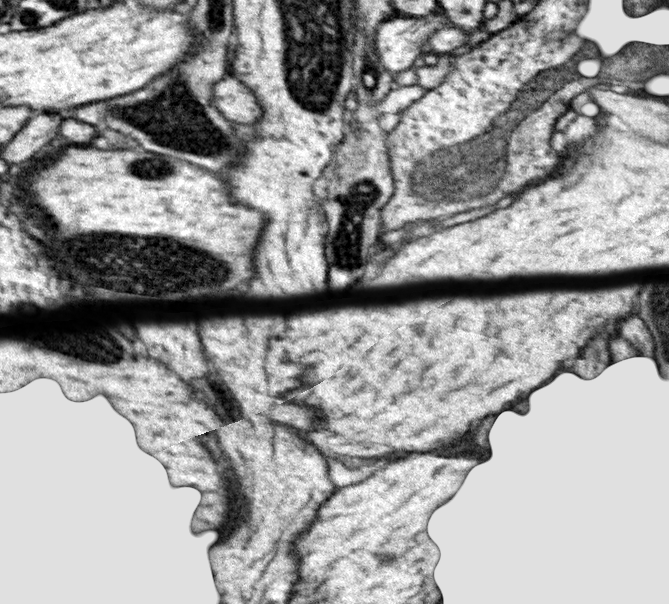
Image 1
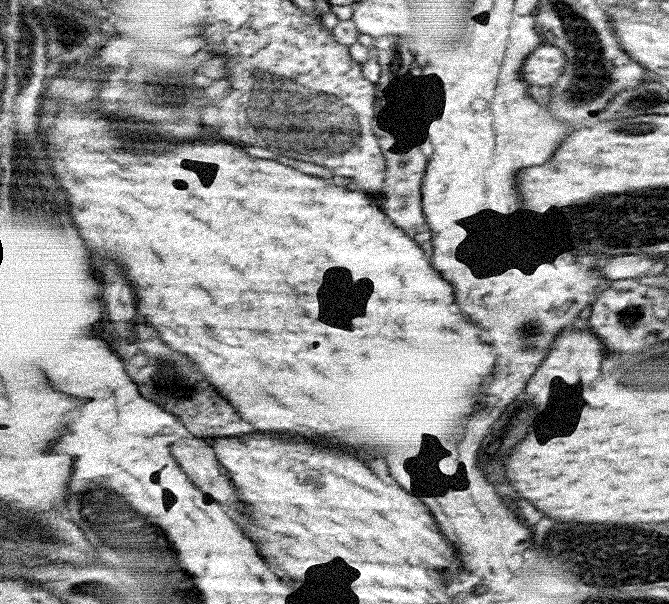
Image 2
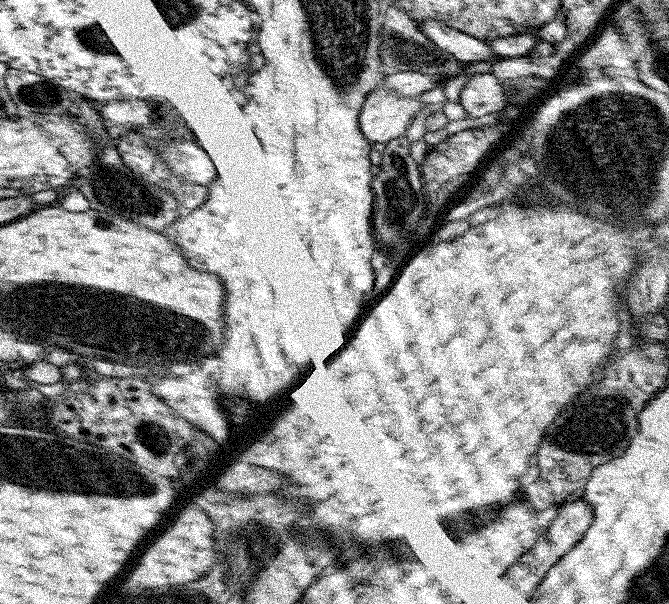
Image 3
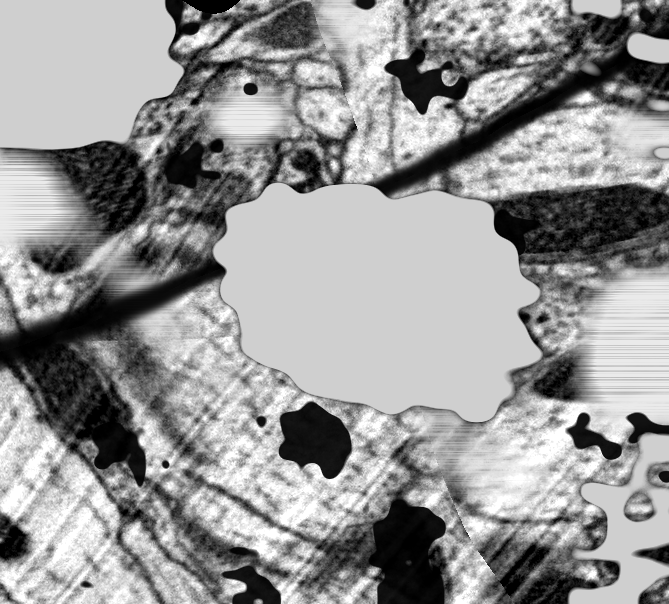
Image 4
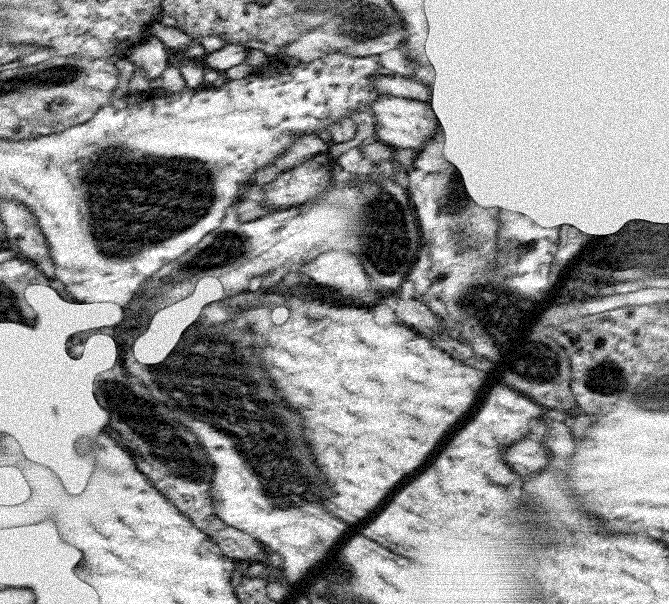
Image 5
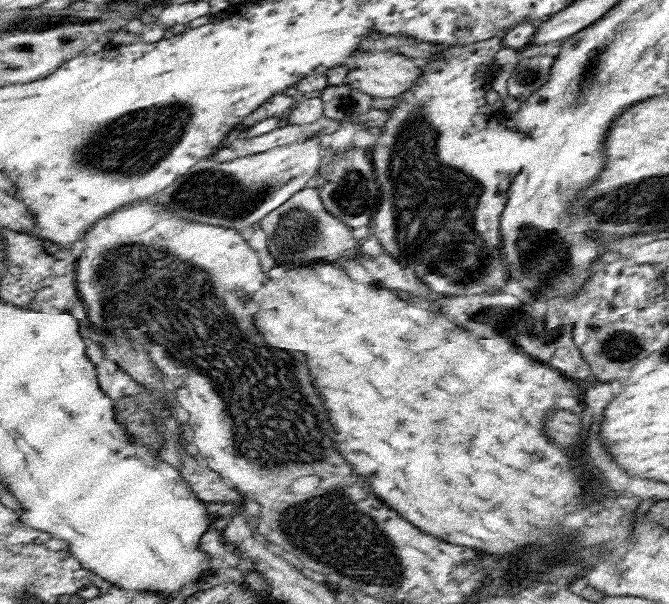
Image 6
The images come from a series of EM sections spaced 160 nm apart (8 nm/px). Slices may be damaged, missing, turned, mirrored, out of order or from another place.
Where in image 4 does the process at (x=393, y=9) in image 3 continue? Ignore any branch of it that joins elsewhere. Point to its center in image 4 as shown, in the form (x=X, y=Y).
(x=305, y=25)

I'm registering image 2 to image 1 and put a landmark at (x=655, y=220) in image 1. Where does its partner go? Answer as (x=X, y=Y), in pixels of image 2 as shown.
(x=99, y=157)

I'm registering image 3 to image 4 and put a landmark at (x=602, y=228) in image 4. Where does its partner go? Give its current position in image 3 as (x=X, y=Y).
(x=53, y=325)

